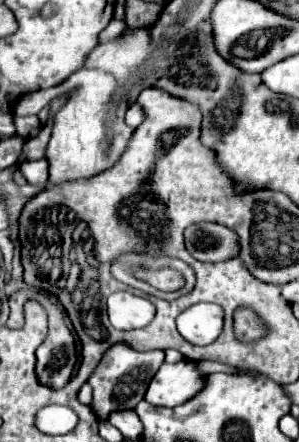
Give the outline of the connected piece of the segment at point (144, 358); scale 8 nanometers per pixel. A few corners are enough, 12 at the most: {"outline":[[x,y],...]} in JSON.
{"outline":[[113,346],[89,384],[93,412],[133,410],[163,364],[159,350]]}

